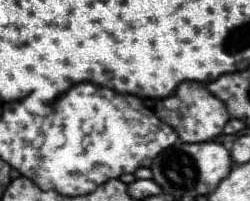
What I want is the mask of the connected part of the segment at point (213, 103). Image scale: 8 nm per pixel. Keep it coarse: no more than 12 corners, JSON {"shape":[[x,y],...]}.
{"shape":[[181,83],[155,115],[181,141],[223,133],[227,107],[203,83]]}

